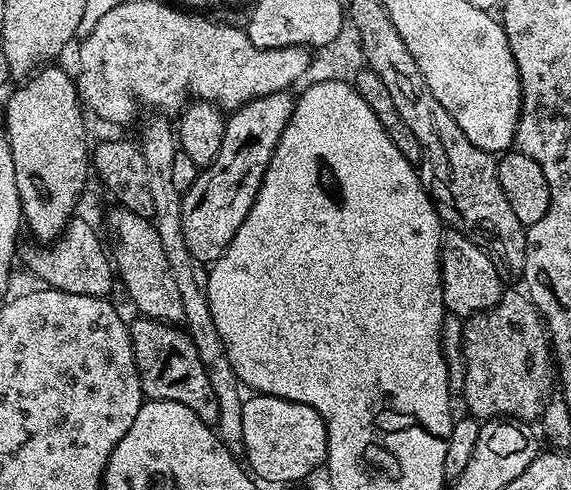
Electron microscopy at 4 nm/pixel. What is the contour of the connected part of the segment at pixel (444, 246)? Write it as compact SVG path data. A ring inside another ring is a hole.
M452 229L441 233L441 284L446 312L458 317L486 311L488 307L495 306L503 294L503 280L495 265L491 265L491 257L487 257L475 241Z

